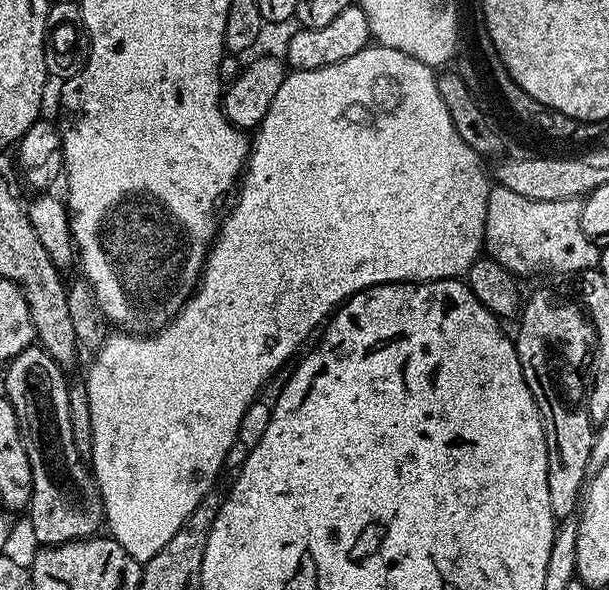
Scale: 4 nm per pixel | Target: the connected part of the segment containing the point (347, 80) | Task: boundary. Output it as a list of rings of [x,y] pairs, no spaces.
[[[368,44],[361,52],[357,52],[357,56],[349,56],[349,60],[341,60],[337,64],[329,64],[325,68],[291,70],[288,73],[287,78],[281,84],[281,88],[277,88],[277,96],[273,96],[273,104],[269,104],[269,112],[263,117],[263,121],[259,123],[253,137],[250,139],[249,153],[245,169],[241,175],[241,185],[238,187],[238,190],[240,189],[239,199],[236,200],[235,207],[231,210],[231,215],[224,222],[222,219],[221,225],[218,227],[212,241],[207,261],[203,264],[203,273],[191,297],[187,299],[187,303],[179,309],[179,315],[171,319],[171,323],[168,326],[163,327],[162,330],[154,334],[140,336],[126,332],[108,333],[103,339],[101,349],[94,351],[93,354],[95,363],[92,364],[91,371],[88,372],[87,379],[85,379],[87,399],[89,400],[89,416],[91,417],[91,452],[89,461],[91,461],[91,466],[97,473],[103,474],[103,499],[101,499],[101,505],[106,525],[108,527],[111,525],[111,530],[109,530],[110,537],[114,538],[117,544],[121,544],[121,548],[125,548],[125,552],[129,552],[129,556],[133,556],[140,564],[145,564],[150,558],[157,556],[157,552],[161,552],[161,548],[165,548],[165,544],[169,544],[169,540],[173,540],[173,536],[177,536],[177,532],[183,527],[185,520],[189,520],[193,508],[197,508],[197,504],[201,504],[201,500],[210,490],[216,489],[217,483],[215,481],[218,480],[219,473],[223,474],[225,470],[226,453],[238,440],[238,430],[241,428],[242,417],[256,405],[257,400],[255,400],[255,397],[258,396],[259,398],[266,383],[272,381],[274,376],[283,370],[281,369],[282,366],[294,356],[295,349],[315,329],[318,331],[348,298],[361,293],[363,290],[368,290],[370,286],[380,286],[386,282],[435,282],[438,278],[462,279],[466,275],[468,268],[474,262],[479,261],[481,251],[484,249],[483,237],[486,234],[486,204],[489,191],[487,174],[483,171],[483,166],[479,162],[482,162],[480,155],[475,154],[473,148],[469,148],[469,144],[465,144],[465,140],[461,140],[461,136],[457,136],[457,128],[453,128],[453,120],[449,120],[449,111],[445,109],[445,100],[441,100],[441,92],[437,92],[436,71],[432,67],[414,59],[413,56],[399,52],[395,48]]]

